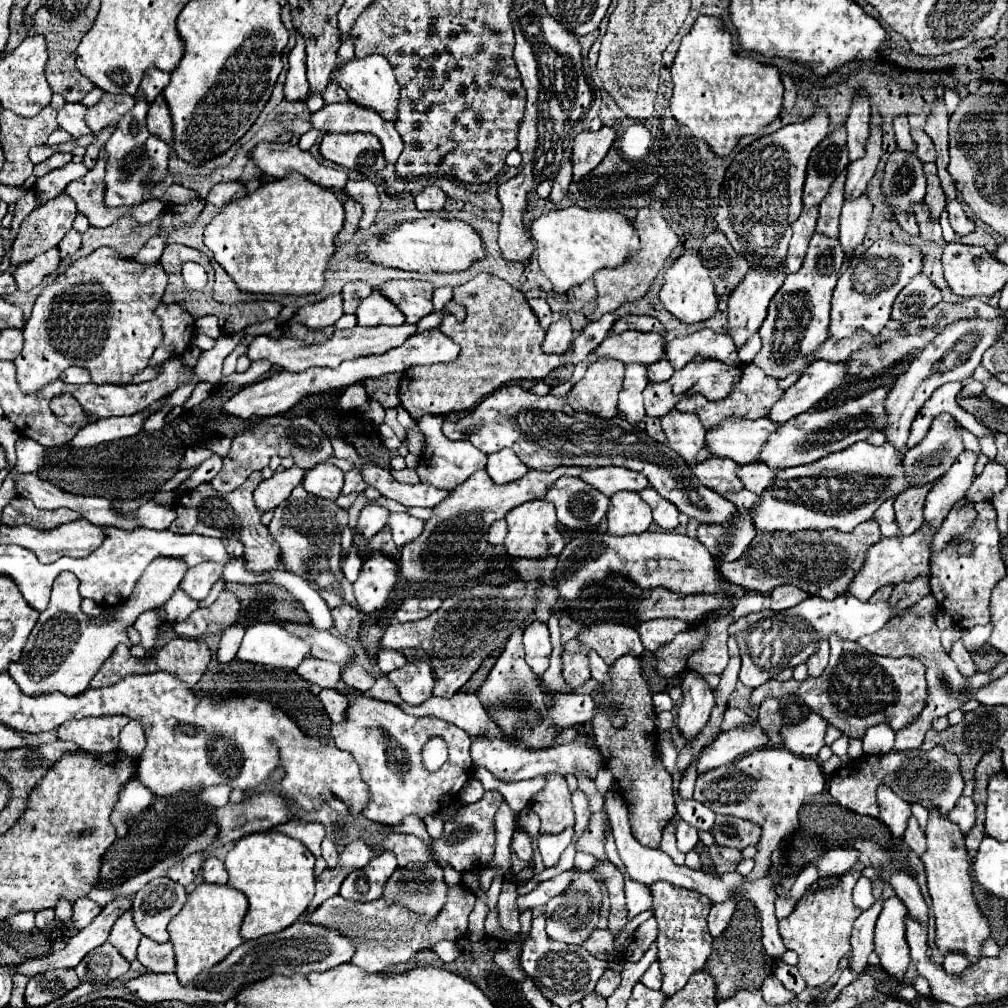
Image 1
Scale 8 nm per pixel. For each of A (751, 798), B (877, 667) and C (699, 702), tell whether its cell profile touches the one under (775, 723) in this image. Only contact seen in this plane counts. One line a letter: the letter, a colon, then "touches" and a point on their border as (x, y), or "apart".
A: touches (775, 746)
B: touches (770, 697)
C: apart

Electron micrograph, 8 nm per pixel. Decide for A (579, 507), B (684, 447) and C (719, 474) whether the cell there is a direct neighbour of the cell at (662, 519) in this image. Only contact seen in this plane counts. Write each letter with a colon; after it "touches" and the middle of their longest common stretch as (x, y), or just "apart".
A: apart
B: apart
C: apart

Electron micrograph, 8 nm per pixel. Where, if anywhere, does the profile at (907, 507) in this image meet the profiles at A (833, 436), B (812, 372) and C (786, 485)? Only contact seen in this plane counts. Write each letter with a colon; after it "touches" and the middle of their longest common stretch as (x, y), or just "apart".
A: apart
B: apart
C: touches (902, 492)

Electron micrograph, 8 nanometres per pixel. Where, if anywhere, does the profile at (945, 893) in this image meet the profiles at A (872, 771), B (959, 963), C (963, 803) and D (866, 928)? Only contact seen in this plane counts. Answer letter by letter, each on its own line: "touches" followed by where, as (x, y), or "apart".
A: touches (938, 813)
B: touches (961, 954)
C: touches (955, 824)
D: apart

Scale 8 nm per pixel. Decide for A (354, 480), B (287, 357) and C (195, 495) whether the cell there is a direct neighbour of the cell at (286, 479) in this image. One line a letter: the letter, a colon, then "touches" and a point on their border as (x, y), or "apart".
A: apart
B: apart
C: touches (253, 497)

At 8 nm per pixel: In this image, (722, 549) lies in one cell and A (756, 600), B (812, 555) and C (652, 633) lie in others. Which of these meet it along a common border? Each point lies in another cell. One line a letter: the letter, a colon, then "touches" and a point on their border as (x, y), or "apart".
A: apart
B: touches (743, 552)
C: apart

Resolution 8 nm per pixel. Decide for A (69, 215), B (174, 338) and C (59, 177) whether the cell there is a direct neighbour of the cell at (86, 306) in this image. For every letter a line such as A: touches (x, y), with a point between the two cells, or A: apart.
A: apart
B: touches (161, 330)
C: apart

